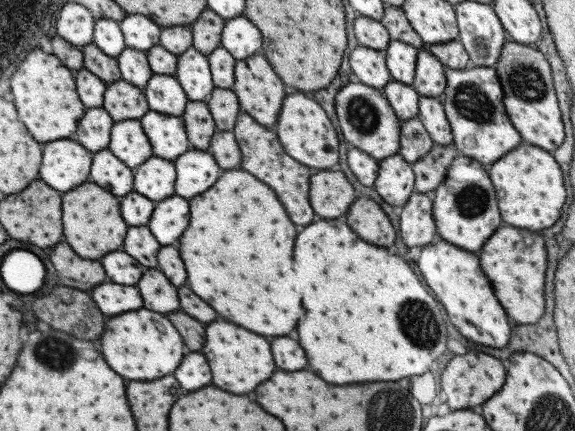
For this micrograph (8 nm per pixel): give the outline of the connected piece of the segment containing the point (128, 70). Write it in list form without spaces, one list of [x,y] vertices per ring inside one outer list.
[[[125,46],[115,59],[121,79],[139,89],[143,89],[153,75],[148,66],[146,51],[134,50]]]

